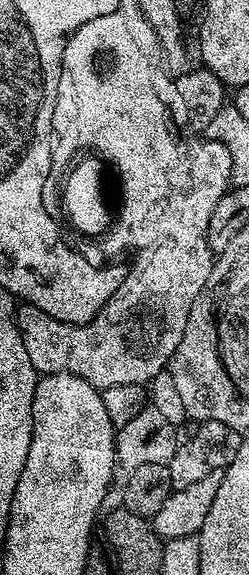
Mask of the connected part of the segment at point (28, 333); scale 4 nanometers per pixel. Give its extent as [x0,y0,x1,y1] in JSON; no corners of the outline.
[16,137,233,389]

